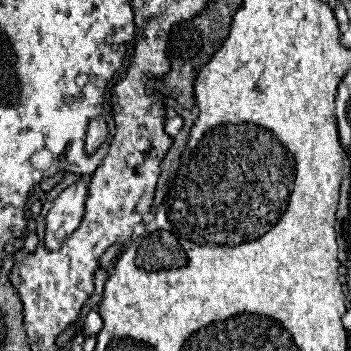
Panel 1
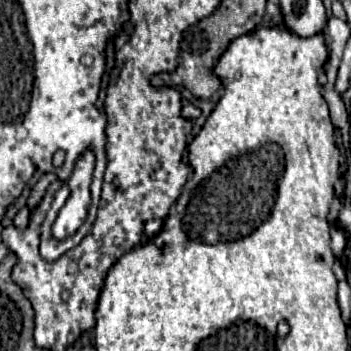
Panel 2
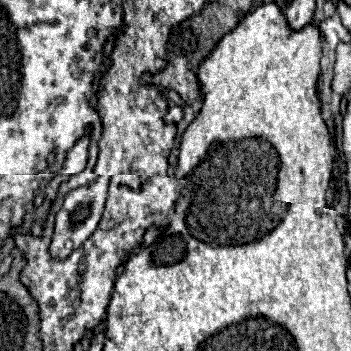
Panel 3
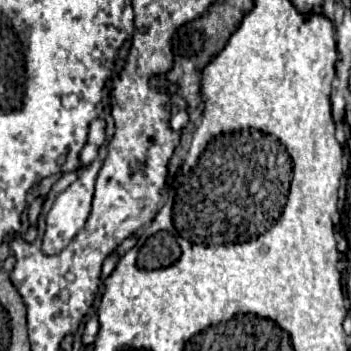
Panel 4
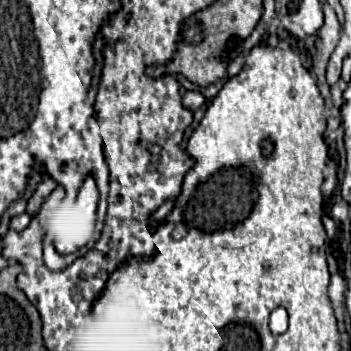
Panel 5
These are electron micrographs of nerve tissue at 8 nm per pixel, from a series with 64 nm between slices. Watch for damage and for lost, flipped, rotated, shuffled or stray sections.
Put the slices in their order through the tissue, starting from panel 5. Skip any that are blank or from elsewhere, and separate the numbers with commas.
5, 2, 3, 4, 1

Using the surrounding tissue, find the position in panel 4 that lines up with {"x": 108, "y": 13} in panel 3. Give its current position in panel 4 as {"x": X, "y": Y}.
{"x": 117, "y": 14}

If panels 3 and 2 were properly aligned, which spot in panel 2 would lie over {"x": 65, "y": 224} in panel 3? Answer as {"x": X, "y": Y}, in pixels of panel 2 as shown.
{"x": 56, "y": 223}

